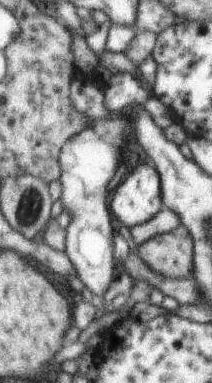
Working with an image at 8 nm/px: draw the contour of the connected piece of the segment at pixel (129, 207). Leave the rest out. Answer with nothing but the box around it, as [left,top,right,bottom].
[111,164,163,230]

